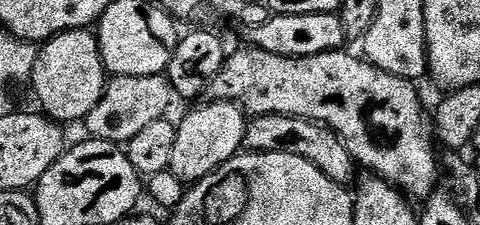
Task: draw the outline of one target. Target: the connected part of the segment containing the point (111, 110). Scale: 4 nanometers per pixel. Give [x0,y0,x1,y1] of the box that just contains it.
[84,74,175,145]

